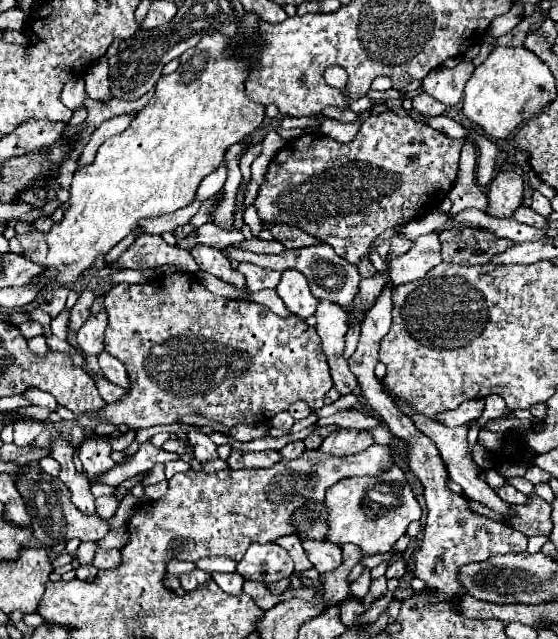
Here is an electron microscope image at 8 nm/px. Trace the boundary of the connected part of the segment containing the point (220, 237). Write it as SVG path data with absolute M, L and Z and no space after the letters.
M207 222L205 226L201 226L201 228L197 230L197 240L203 242L203 244L209 244L209 246L217 246L219 250L223 250L225 246L239 244L239 242L245 240L245 236L241 234L241 230L225 232L225 230L219 230L215 224Z

